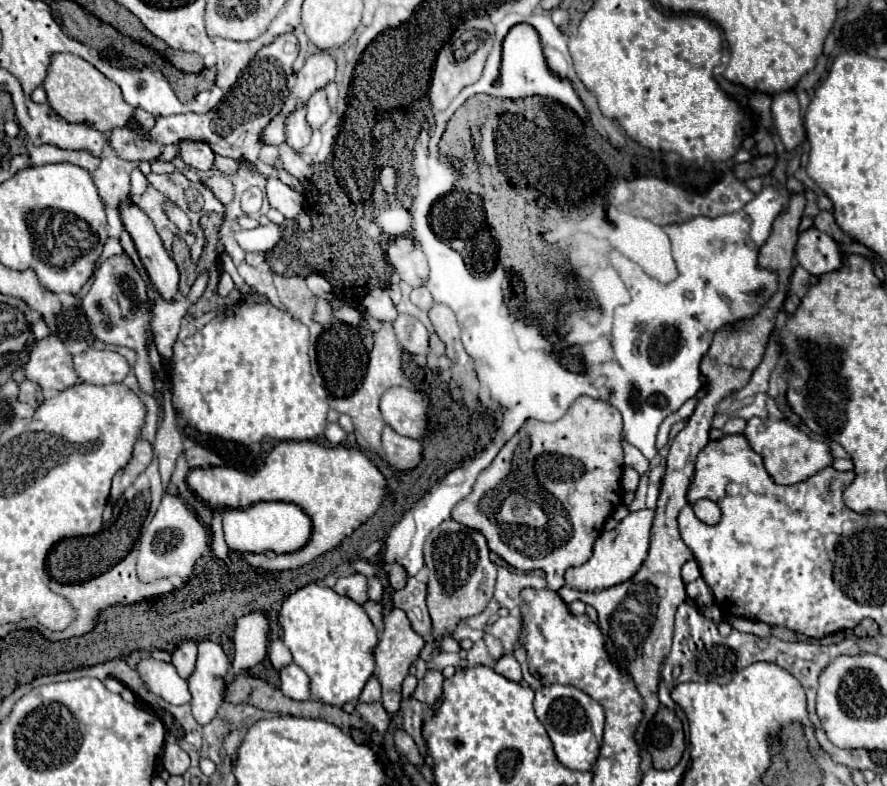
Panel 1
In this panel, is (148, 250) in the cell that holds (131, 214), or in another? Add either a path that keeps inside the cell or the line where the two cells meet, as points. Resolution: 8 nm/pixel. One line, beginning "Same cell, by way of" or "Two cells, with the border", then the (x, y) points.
Same cell, by way of (142, 231)

